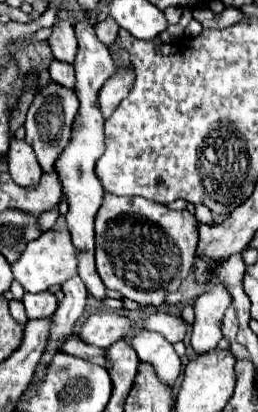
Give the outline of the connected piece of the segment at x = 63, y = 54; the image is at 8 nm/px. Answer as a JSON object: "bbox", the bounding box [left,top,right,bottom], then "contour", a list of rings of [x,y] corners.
{"bbox":[49,19,77,63],"contour":[[[61,19],[53,25],[49,45],[51,45],[51,51],[57,61],[73,63],[73,57],[77,55],[77,39],[75,39],[75,31],[73,31],[71,21]]]}

